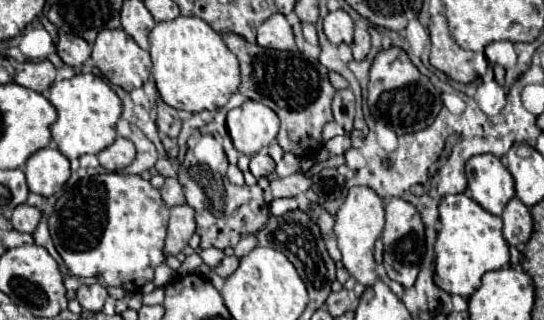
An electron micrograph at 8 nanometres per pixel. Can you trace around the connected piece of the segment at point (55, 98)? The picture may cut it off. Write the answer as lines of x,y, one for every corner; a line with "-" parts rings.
76,74
70,80
54,82
48,100
58,112
58,120
50,126
52,140
70,162
71,176
66,187
72,188
79,180
106,173
100,166
97,155
116,138
116,122
122,114
122,102
116,92
100,76

